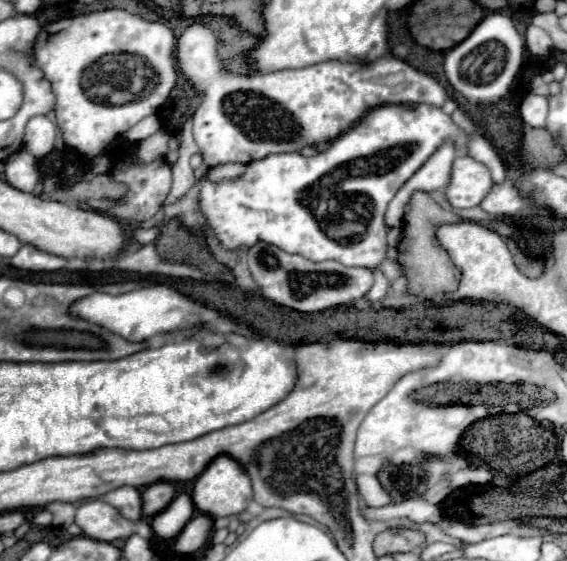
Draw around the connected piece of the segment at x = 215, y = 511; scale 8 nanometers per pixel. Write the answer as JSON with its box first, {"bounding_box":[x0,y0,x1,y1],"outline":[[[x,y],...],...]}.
{"bounding_box":[193,455,253,517],"outline":[[[219,455],[215,457],[209,467],[197,477],[195,487],[193,487],[193,503],[197,511],[211,515],[211,517],[225,517],[225,515],[239,515],[245,511],[249,501],[253,499],[253,489],[251,489],[251,479],[241,467],[239,461],[235,461],[229,455]]]}

